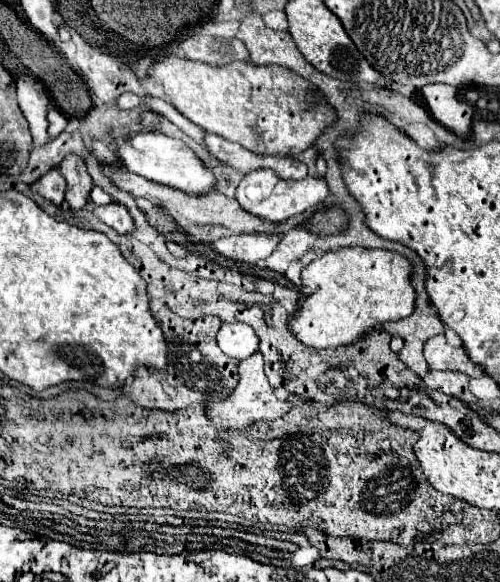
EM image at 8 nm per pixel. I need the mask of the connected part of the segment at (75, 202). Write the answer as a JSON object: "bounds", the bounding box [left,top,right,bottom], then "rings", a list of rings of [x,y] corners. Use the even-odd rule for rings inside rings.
{"bounds":[60,155,94,211],"rings":[[[68,155],[62,161],[60,171],[66,177],[66,201],[68,201],[70,209],[72,211],[84,209],[86,203],[90,201],[90,191],[94,187],[92,177],[88,175],[84,161],[80,157]]]}

